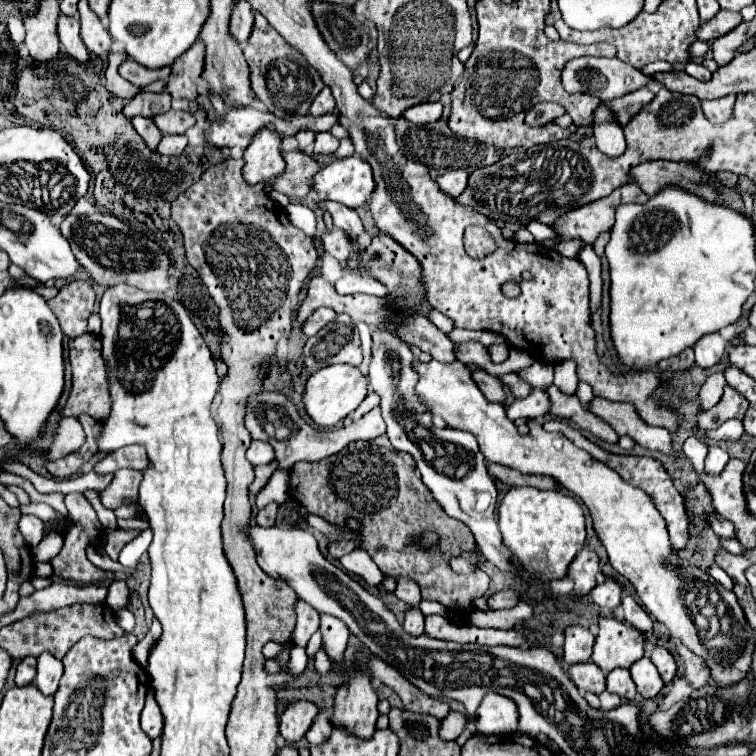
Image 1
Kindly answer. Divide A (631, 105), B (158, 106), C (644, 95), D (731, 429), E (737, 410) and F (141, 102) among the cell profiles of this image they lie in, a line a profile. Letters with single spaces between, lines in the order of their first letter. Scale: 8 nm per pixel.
A C
B F
D
E

